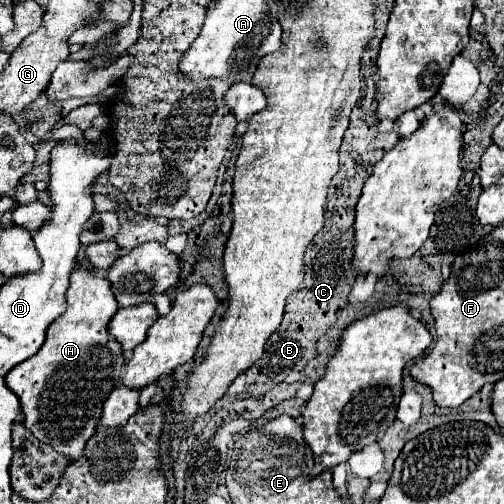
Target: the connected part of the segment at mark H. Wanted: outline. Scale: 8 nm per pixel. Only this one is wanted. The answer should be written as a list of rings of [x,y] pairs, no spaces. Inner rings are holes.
[[[77,265],[71,273],[65,313],[49,325],[45,343],[33,359],[13,367],[7,377],[9,389],[21,401],[25,427],[41,443],[49,443],[71,461],[83,455],[83,447],[99,423],[103,403],[117,385],[125,365],[121,345],[109,335],[109,319],[117,309],[111,283],[93,269]]]

